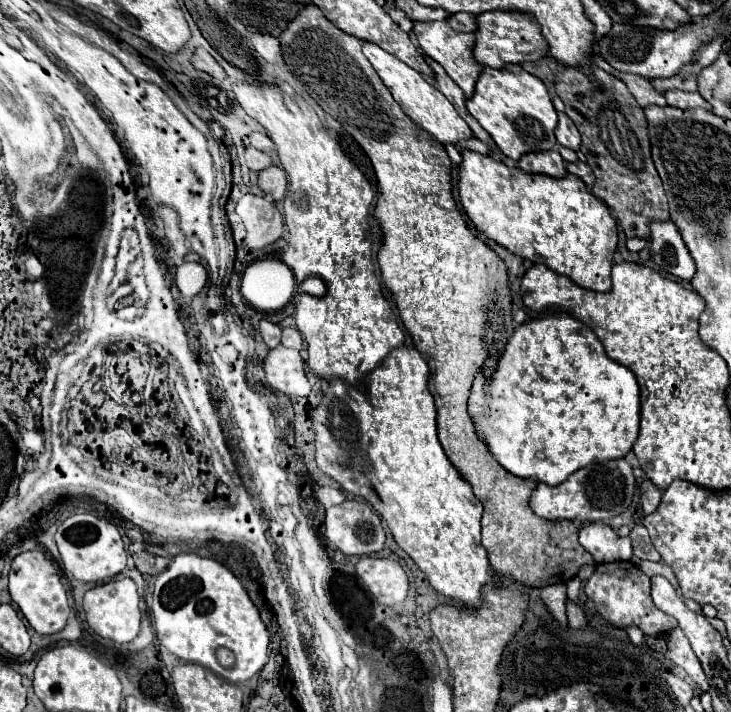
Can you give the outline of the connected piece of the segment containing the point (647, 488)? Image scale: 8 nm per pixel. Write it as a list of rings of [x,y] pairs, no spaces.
[[[641,477],[637,481],[639,485],[639,493],[641,493],[641,505],[643,505],[643,511],[645,513],[653,513],[661,501],[661,491],[645,477]]]

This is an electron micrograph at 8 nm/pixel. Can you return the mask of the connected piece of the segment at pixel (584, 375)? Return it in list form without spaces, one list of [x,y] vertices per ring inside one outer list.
[[[557,313],[557,315],[543,317],[543,319],[529,319],[527,323],[519,325],[515,329],[515,333],[509,339],[497,367],[499,369],[493,373],[491,379],[485,379],[481,373],[475,377],[475,383],[471,387],[471,397],[469,397],[469,413],[475,419],[477,435],[487,443],[493,457],[507,471],[515,473],[517,477],[531,479],[531,481],[537,481],[537,483],[559,485],[559,483],[567,481],[567,477],[571,473],[575,473],[575,471],[579,471],[579,469],[583,469],[591,463],[601,463],[601,461],[609,461],[609,459],[623,459],[633,449],[633,443],[637,441],[637,435],[639,435],[639,385],[637,385],[637,379],[627,367],[615,363],[613,359],[609,359],[605,355],[605,349],[603,349],[601,341],[581,321],[575,321],[573,317],[567,317],[567,313]]]

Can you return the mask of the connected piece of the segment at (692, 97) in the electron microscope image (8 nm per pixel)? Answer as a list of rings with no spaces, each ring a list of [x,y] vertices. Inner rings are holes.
[[[671,89],[665,93],[667,105],[679,107],[679,109],[693,109],[693,107],[709,107],[709,103],[699,95],[699,93],[689,93],[681,89]]]

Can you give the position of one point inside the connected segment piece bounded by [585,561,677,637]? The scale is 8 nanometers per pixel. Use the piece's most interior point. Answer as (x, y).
(620, 591)

